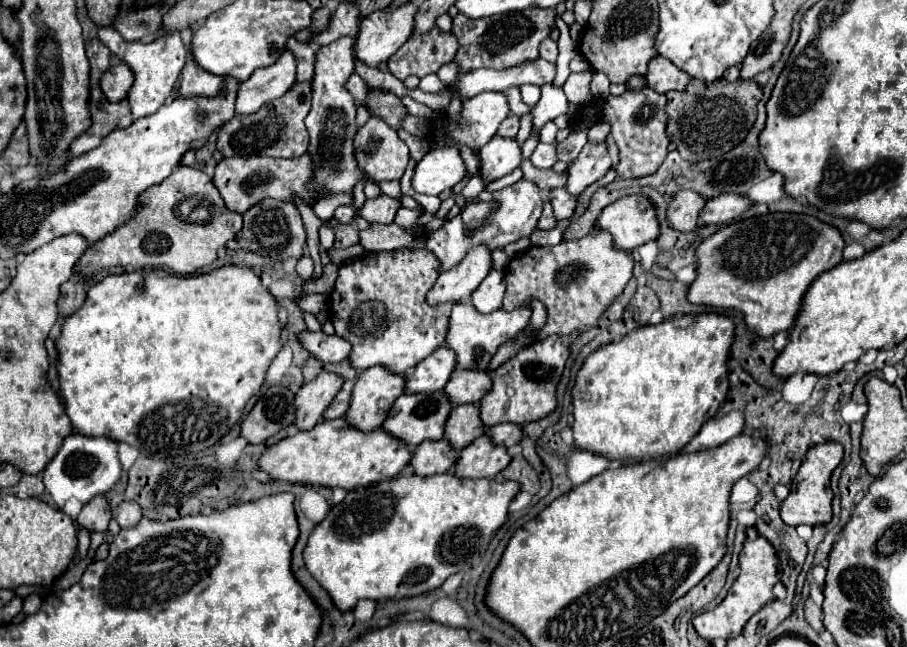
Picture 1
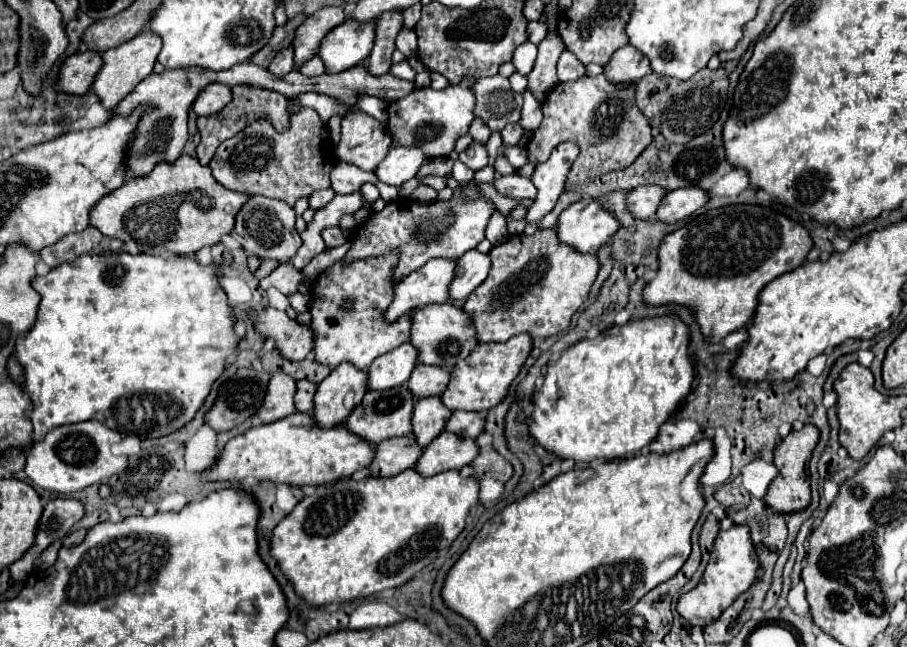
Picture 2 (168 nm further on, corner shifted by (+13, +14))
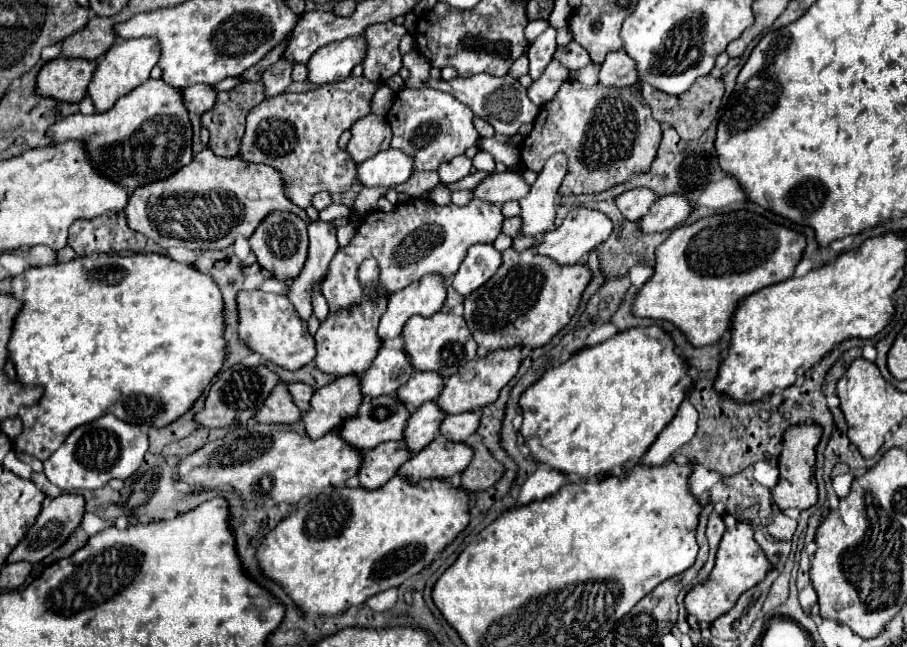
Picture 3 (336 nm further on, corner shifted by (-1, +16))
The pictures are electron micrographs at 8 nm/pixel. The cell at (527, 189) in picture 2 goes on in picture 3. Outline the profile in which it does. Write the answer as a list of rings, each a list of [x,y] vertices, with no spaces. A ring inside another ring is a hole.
[[[506,170],[504,174],[490,174],[484,182],[480,182],[474,190],[476,198],[502,206],[508,200],[520,200],[530,192],[530,184],[524,182],[520,172]]]

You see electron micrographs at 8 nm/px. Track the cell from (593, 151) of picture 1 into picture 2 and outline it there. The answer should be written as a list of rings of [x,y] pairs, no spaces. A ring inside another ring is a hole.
[[[562,142],[552,150],[546,162],[536,166],[530,180],[538,192],[532,206],[526,212],[524,218],[526,222],[538,222],[554,208],[558,196],[564,192],[564,180],[576,156],[578,156],[578,146],[572,142]]]

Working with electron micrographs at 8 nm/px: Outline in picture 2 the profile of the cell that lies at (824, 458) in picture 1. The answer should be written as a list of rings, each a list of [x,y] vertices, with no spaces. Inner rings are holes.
[[[806,424],[806,426],[802,426],[802,430],[792,430],[792,432],[774,448],[774,466],[778,468],[778,476],[770,482],[768,492],[766,492],[766,498],[764,498],[766,504],[768,504],[772,510],[776,510],[776,512],[798,512],[798,510],[804,510],[804,508],[810,504],[810,480],[808,480],[808,476],[806,476],[806,464],[808,464],[808,460],[810,460],[810,456],[812,456],[814,446],[818,444],[818,436],[820,436],[818,428],[812,426],[812,424]]]

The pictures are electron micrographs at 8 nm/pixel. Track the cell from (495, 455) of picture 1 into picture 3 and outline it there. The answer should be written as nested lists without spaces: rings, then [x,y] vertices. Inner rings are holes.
[[[436,436],[428,448],[414,454],[404,468],[400,468],[400,476],[422,480],[422,478],[448,478],[456,472],[464,472],[464,468],[472,462],[472,448],[468,444],[456,444],[454,440],[444,440],[444,436]]]

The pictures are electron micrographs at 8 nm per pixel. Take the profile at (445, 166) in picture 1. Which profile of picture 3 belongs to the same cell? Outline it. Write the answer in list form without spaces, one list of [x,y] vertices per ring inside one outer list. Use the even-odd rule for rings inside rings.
[[[388,148],[378,156],[358,164],[358,178],[362,186],[394,186],[404,184],[414,172],[412,156]]]

